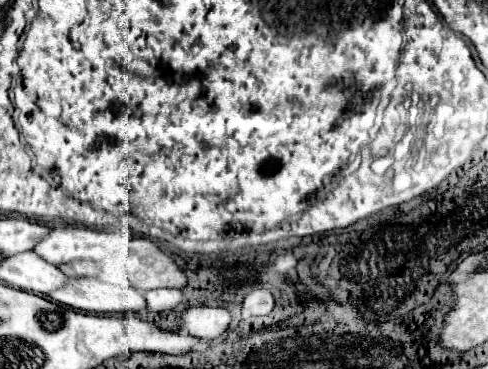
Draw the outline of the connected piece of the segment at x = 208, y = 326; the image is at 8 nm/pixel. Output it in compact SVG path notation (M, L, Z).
M193 306L181 318L181 328L203 340L219 338L231 324L231 314L223 306Z

